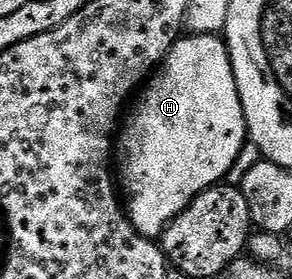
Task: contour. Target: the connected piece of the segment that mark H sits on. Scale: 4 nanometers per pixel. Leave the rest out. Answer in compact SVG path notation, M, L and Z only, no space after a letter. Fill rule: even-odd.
M188 33L177 39L159 70L143 84L139 95L135 100L136 108L127 112L119 128L114 155L118 160L118 179L126 196L128 219L139 235L156 241L174 217L185 211L206 188L223 184L227 180L224 178L232 175L238 153L242 153L244 144L249 142L248 122L242 109L228 44L219 34Z

